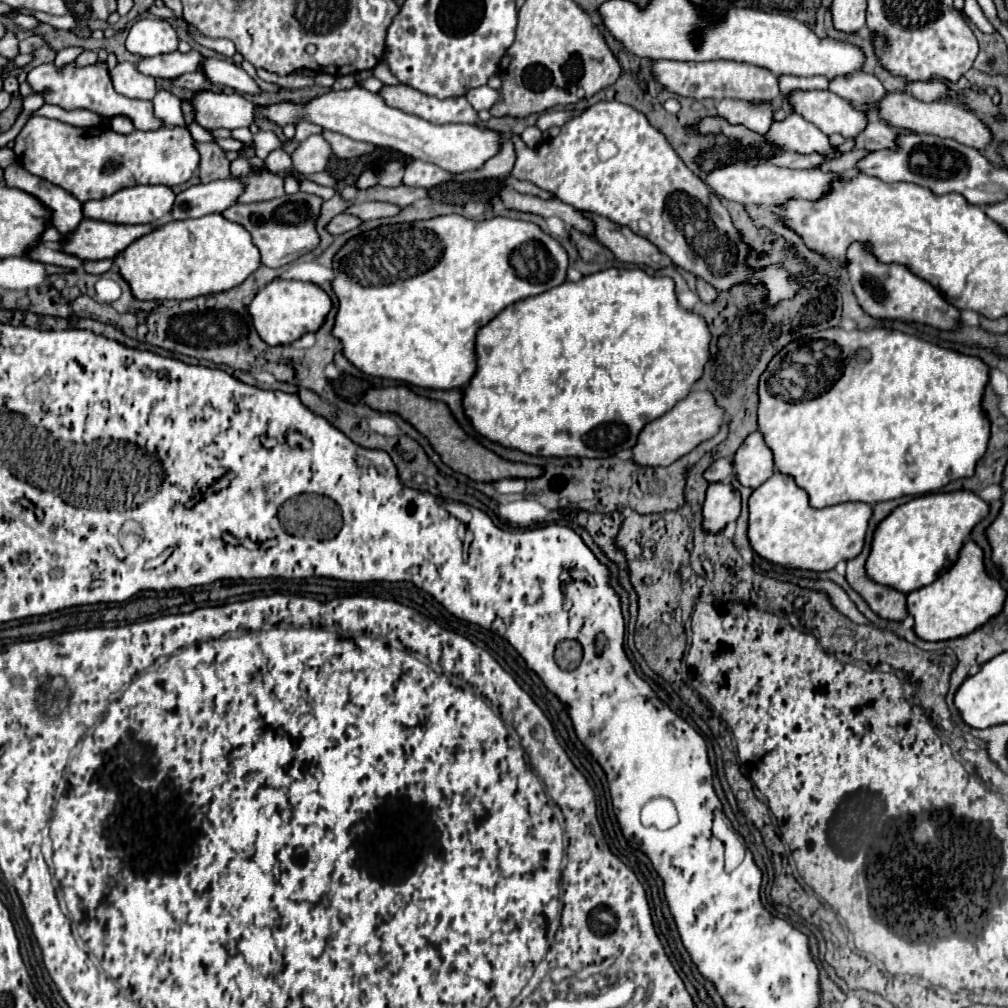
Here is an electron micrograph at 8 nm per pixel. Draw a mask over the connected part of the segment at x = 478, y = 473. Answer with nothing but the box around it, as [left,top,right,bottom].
[362,386,542,482]

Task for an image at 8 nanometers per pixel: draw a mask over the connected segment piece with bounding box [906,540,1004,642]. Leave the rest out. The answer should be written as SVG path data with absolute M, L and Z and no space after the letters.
M968 540L960 550L958 560L938 580L906 596L906 608L908 614L914 618L914 632L918 638L938 642L966 636L968 632L972 632L972 628L984 624L988 616L996 616L996 612L1000 612L1004 590L984 572L982 558L984 554L976 546L976 542Z

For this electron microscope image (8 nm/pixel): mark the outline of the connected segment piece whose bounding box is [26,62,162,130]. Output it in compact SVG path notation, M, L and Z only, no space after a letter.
M50 62L50 64L42 64L38 68L32 68L26 76L26 82L32 86L34 92L54 88L54 104L58 104L64 110L88 108L88 110L94 110L94 112L98 112L106 118L122 114L122 116L128 116L134 122L136 130L152 130L152 128L162 126L162 122L154 118L152 102L150 100L132 100L132 98L126 98L126 96L118 94L112 88L110 74L108 74L106 66L102 66L102 64L92 64L92 66L86 66L86 68L76 68L74 64L70 64L62 72L58 72L54 68L54 64Z

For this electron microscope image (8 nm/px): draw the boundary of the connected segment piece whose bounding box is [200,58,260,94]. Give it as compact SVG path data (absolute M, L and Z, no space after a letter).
M204 58L200 64L202 74L214 86L228 86L240 94L258 94L258 84L236 64L218 58Z

